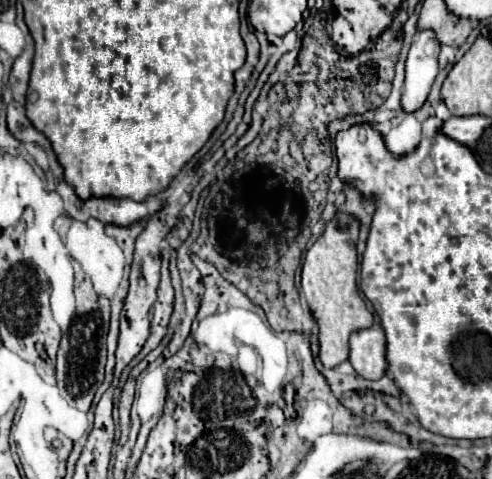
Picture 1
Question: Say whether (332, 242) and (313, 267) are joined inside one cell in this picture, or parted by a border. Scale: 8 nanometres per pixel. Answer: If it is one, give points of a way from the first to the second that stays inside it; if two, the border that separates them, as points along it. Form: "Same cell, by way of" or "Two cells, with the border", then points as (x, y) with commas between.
Same cell, by way of (328, 258)

